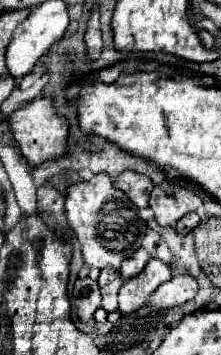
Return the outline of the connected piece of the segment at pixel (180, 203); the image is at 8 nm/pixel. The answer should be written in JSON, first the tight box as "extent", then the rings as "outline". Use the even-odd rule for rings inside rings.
{"extent":[149,181,203,227],"outline":[[[167,181],[155,185],[149,197],[149,207],[161,227],[173,227],[185,213],[197,211],[201,205],[203,201],[193,191]]]}

